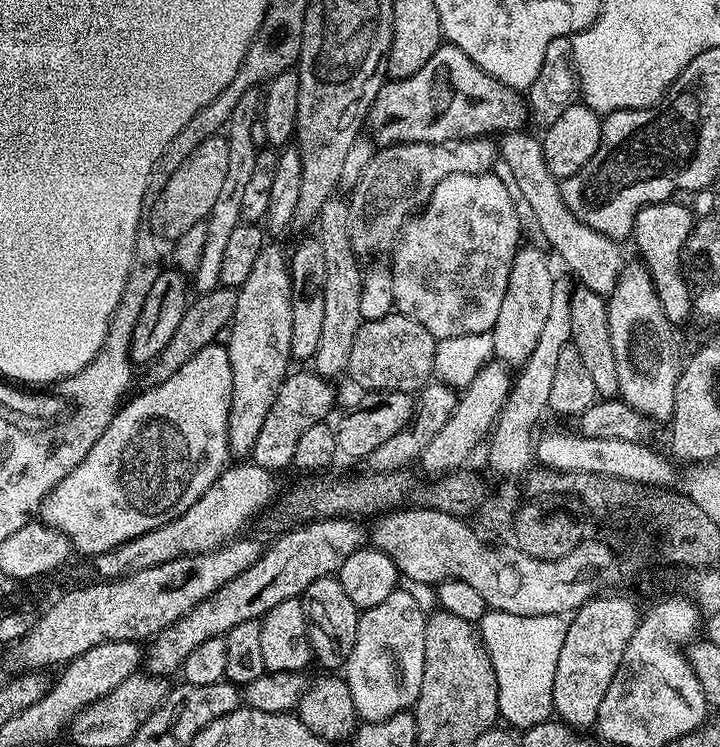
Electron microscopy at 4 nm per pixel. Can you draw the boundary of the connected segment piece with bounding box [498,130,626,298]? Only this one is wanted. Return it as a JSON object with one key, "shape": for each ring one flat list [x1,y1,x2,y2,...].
{"shape":[[509,130,499,137,498,156,514,170,514,182,518,182,518,190,530,202,534,209,534,218,538,218,538,226,542,226,544,244,549,249,560,255,560,260,577,276,583,287,594,290,594,294,602,297,609,297,622,274,626,263,626,257,620,253,621,245,611,240,606,234,578,222,574,214,564,202,560,193,560,181,546,166,546,154,543,143,532,136,527,136,524,130]]}

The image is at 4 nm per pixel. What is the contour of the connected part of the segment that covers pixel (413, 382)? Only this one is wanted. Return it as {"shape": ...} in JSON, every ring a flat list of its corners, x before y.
{"shape":[[395,310,377,320,363,321,354,334,354,346,350,346,347,379,370,392,419,393,434,376,436,341,426,326]]}

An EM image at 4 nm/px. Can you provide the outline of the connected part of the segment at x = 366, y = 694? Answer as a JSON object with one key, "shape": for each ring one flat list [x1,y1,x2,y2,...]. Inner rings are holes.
{"shape":[[403,590,392,592,386,602,361,611,358,638,354,638,354,650,350,650,350,658,342,669,342,678,350,686,350,698,354,698,361,721,379,722,415,705,424,673,424,620,426,614,418,602]]}

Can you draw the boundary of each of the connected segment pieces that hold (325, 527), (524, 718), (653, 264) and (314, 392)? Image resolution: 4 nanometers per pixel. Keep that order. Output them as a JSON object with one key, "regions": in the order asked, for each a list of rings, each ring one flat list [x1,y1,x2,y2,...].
{"regions":[[[347,516,317,518,303,526,296,526,300,528,286,533,285,536,278,537,269,548,267,545,261,551,260,560,254,562,254,566,250,566,250,570,238,574,238,578,230,578,230,582,226,582,226,586,222,586,214,594,210,594,205,600,198,602,198,606,194,606,194,610,187,612,183,618,171,624,169,628,163,628,154,637,146,648,147,671,154,676,172,678,175,672,177,675,183,669,190,650,194,650,200,643,206,642,206,638,225,637,230,630,234,630,234,626,238,626,238,622,260,620,267,612,274,610,274,606,278,606,278,602,303,597,306,586,310,586,310,582,314,582,318,578,336,576,342,562,346,562,346,558,350,558,350,554,354,554,365,543,366,528,364,532,363,526,359,523,361,523,359,519]],[[488,611,478,622,478,631,498,678,499,719,516,730,546,722,554,709,554,669,568,629,565,619,556,615,524,616,506,611]],[[670,199,660,204,648,204,642,210,638,210,632,227,631,239,636,240,636,248,641,256,639,259,652,275,656,293,662,302,662,310,666,310,666,318,673,326,679,325,679,320,688,320,694,307,690,296,688,300,688,284,680,273,684,243,692,232,693,223,693,209,686,205,676,205]],[[293,371,287,380,282,382,282,390,278,390,278,398,274,398,274,406,270,406,270,414,266,414,266,423,262,425,262,431,258,434,258,442,254,442,251,463,279,470,288,468,294,458,294,450,298,447,298,438,310,430,310,426,323,424,329,419,332,412,332,403,336,396,327,379,317,376,315,371]]]}

